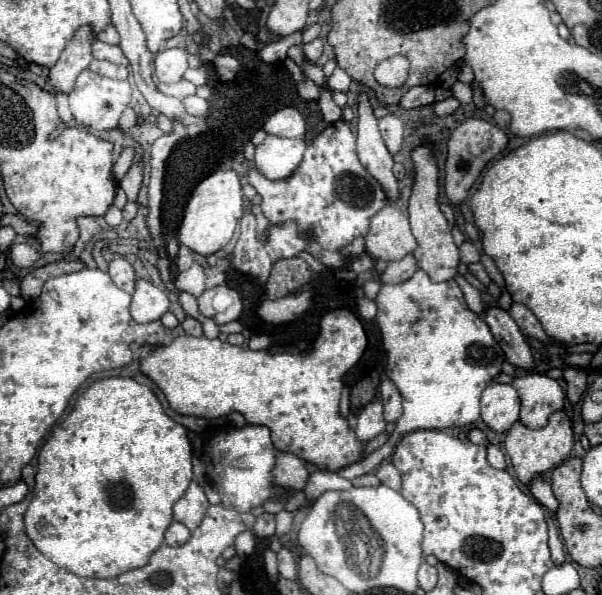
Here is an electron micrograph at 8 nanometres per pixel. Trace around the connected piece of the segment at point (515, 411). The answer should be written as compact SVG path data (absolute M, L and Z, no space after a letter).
M489 384L481 396L481 420L495 432L507 432L519 420L519 394L511 384Z

